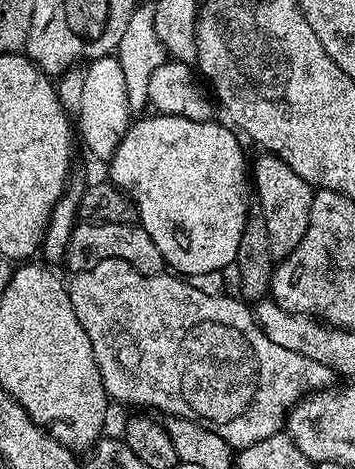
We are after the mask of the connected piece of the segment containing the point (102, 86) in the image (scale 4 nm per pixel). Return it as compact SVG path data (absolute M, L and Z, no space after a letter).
M112 55L90 61L84 69L82 105L77 117L80 139L82 136L84 144L93 155L109 160L124 138L130 123L127 86L124 85L123 68L117 58Z

